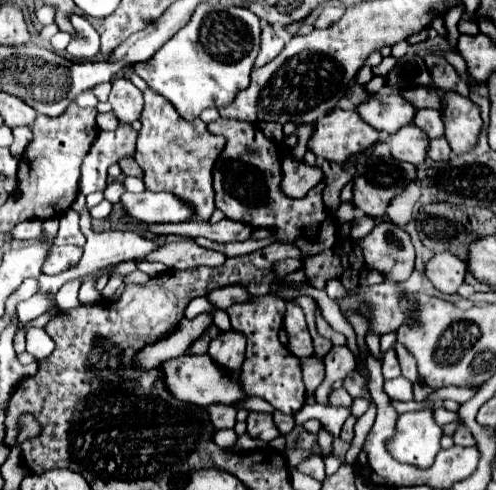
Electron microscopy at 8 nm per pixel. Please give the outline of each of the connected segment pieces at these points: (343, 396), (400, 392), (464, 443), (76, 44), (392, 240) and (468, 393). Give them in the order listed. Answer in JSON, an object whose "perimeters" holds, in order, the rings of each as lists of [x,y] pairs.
{"perimeters":[[[[333,389],[331,395],[329,395],[329,403],[331,405],[345,405],[345,407],[351,407],[351,395],[345,391],[345,389]]],[[[403,377],[385,381],[385,387],[383,389],[387,391],[387,395],[391,399],[397,399],[397,401],[409,401],[411,399],[411,383],[405,381]]],[[[467,427],[457,429],[457,433],[453,435],[453,441],[455,441],[455,445],[461,445],[461,447],[471,447],[471,445],[475,445],[475,437],[473,437],[473,433],[471,433]]],[[[71,15],[73,29],[77,31],[77,37],[71,39],[67,45],[67,53],[75,59],[93,59],[99,53],[99,35],[91,27],[91,23],[85,17]]],[[[379,223],[365,239],[363,239],[363,249],[365,249],[365,267],[367,271],[377,271],[381,273],[387,281],[407,281],[409,275],[413,273],[413,261],[415,261],[415,249],[411,245],[409,235],[395,227],[393,223]]],[[[445,387],[445,389],[439,389],[437,393],[433,393],[429,399],[435,401],[435,407],[441,405],[441,401],[445,401],[445,399],[453,399],[457,403],[465,403],[471,397],[475,397],[477,391],[479,391],[479,387]]]]}

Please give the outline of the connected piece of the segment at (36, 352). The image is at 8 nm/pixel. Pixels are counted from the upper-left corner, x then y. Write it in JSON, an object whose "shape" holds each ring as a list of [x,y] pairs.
{"shape":[[[29,329],[27,331],[27,353],[31,353],[37,361],[45,359],[53,351],[53,339],[45,333],[45,329]]]}

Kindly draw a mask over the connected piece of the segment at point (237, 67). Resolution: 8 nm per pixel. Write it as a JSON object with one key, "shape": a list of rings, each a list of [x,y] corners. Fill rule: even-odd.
{"shape":[[[205,1],[195,9],[191,21],[151,59],[135,65],[135,73],[155,93],[163,95],[179,115],[193,121],[203,109],[221,109],[229,105],[241,89],[247,89],[249,73],[259,53],[259,35],[259,17],[249,9]]]}

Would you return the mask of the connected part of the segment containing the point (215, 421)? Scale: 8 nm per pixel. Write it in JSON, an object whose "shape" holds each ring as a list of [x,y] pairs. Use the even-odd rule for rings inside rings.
{"shape":[[[209,405],[207,413],[209,413],[211,425],[215,429],[233,429],[237,411],[231,405]]]}

